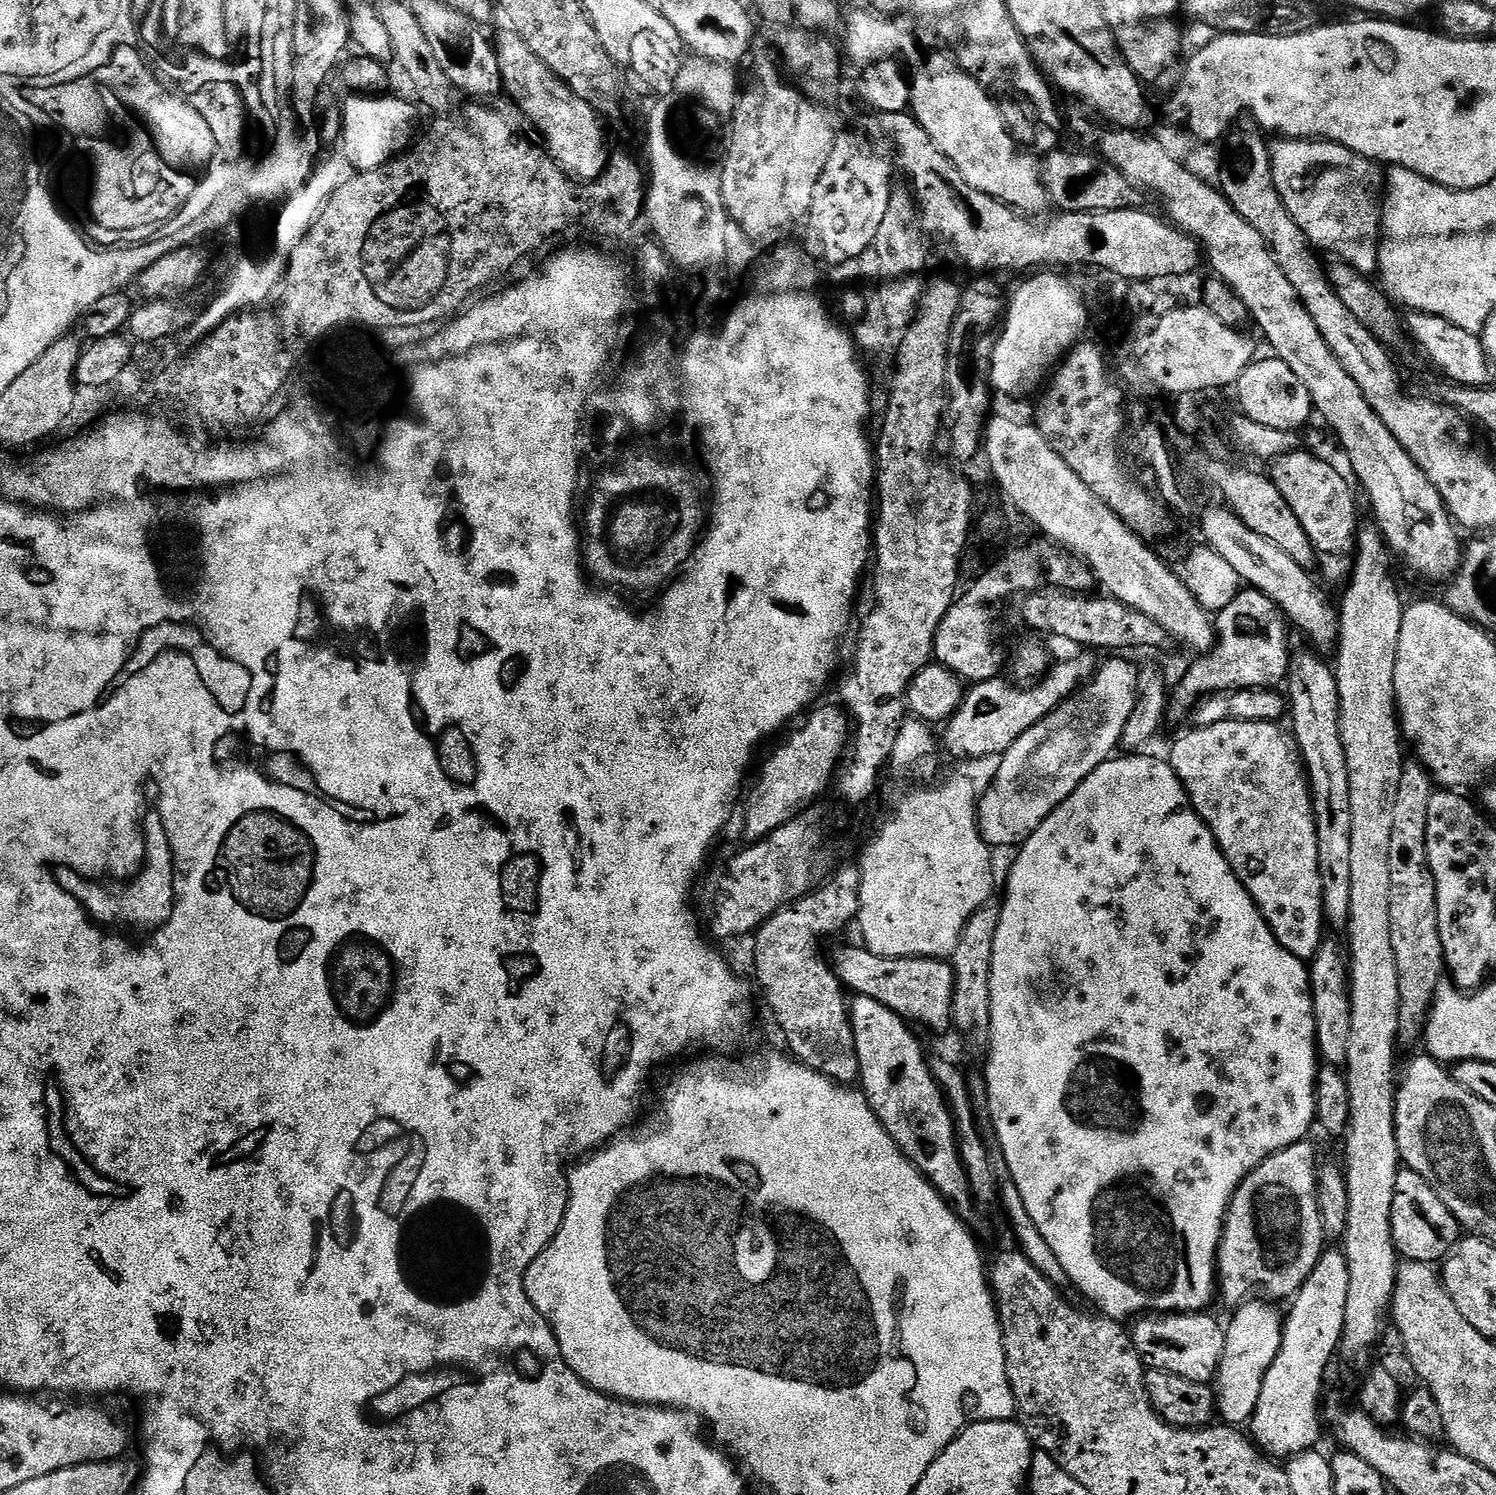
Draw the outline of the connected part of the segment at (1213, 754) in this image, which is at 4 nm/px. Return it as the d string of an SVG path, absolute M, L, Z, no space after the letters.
M1241 720L1214 722L1214 726L1206 726L1205 728L1193 727L1192 732L1186 733L1173 746L1170 763L1186 790L1193 813L1214 834L1222 854L1230 862L1233 874L1240 879L1242 886L1246 886L1250 898L1260 907L1260 913L1266 918L1274 938L1278 938L1278 942L1282 942L1282 946L1286 946L1286 950L1290 950L1290 954L1294 954L1299 960L1310 962L1316 956L1316 951L1320 949L1323 939L1321 936L1323 932L1324 934L1326 932L1322 878L1318 870L1318 838L1316 837L1316 823L1312 813L1312 794L1308 787L1308 774L1304 770L1304 760L1300 756L1300 747L1296 745L1296 739L1293 738L1291 731L1287 727L1280 727L1284 726L1276 722L1242 722Z

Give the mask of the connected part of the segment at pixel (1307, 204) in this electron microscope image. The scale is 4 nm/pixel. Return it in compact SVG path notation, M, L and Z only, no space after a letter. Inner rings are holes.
M1280 138L1277 141L1277 144L1271 145L1272 177L1286 210L1290 210L1290 218L1298 222L1302 234L1306 234L1313 248L1321 253L1329 252L1336 256L1332 258L1349 264L1354 270L1375 273L1380 262L1382 189L1385 181L1383 175L1376 176L1377 165L1332 140Z

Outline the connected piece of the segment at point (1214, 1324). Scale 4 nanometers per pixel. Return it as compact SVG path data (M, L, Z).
M1207 1311L1177 1312L1175 1314L1145 1314L1131 1325L1132 1344L1138 1350L1145 1369L1166 1370L1166 1374L1178 1374L1178 1378L1190 1378L1190 1382L1211 1385L1220 1367L1220 1355L1224 1349L1224 1328Z

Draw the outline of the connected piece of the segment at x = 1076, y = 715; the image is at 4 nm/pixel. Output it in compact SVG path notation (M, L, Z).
M1108 660L1099 665L1094 679L1085 683L1075 694L1068 697L1059 708L1053 710L1042 722L1030 726L1018 742L1014 742L999 757L996 777L992 780L992 788L983 789L979 797L979 827L981 838L993 849L1012 848L1024 844L1046 822L1046 818L1078 786L1091 772L1109 759L1121 747L1123 728L1130 719L1137 702L1136 687L1139 684L1141 669L1128 660Z

